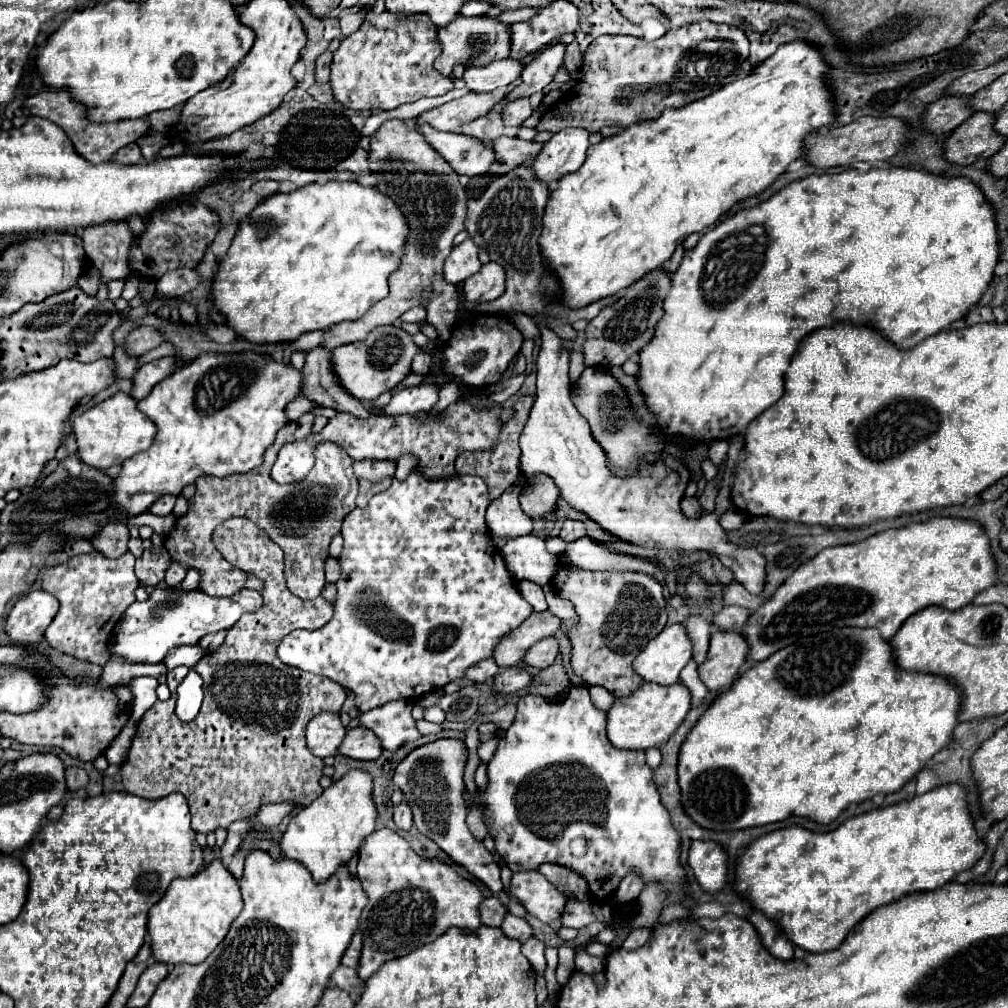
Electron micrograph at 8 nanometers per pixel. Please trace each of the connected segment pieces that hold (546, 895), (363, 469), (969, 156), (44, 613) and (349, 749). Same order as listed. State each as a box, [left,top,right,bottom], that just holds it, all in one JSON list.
[[508,871,566,923],[354,461,396,481],[942,113,1004,165],[4,589,58,647],[338,727,382,761]]

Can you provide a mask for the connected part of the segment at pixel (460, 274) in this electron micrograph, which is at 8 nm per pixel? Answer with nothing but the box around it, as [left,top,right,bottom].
[444,239,482,285]

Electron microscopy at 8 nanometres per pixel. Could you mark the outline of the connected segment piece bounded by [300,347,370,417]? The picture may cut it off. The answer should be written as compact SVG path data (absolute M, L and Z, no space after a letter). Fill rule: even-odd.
M316 347L308 351L306 363L302 367L302 389L300 395L312 399L312 403L320 407L330 407L336 411L352 413L354 417L370 417L364 405L348 395L336 381L330 365L332 351L324 347Z

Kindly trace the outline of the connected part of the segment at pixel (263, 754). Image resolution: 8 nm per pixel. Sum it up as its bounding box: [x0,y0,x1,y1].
[120,517,346,835]

